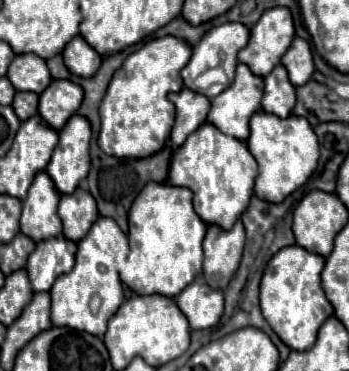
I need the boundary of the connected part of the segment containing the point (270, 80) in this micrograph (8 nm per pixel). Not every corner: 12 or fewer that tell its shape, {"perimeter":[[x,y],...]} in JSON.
{"perimeter":[[286,68],[264,78],[264,112],[290,116],[296,102]]}

